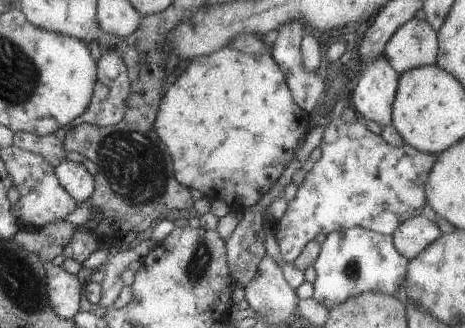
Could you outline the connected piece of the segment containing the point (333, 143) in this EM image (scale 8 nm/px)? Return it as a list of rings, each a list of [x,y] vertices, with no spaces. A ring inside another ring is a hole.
[[[341,118],[331,119],[321,138],[320,159],[305,174],[295,198],[287,202],[284,216],[273,221],[273,234],[287,263],[319,234],[362,226],[392,235],[403,221],[421,215],[427,202],[425,186],[437,154],[420,152],[408,143],[394,148],[361,121],[351,124]]]

